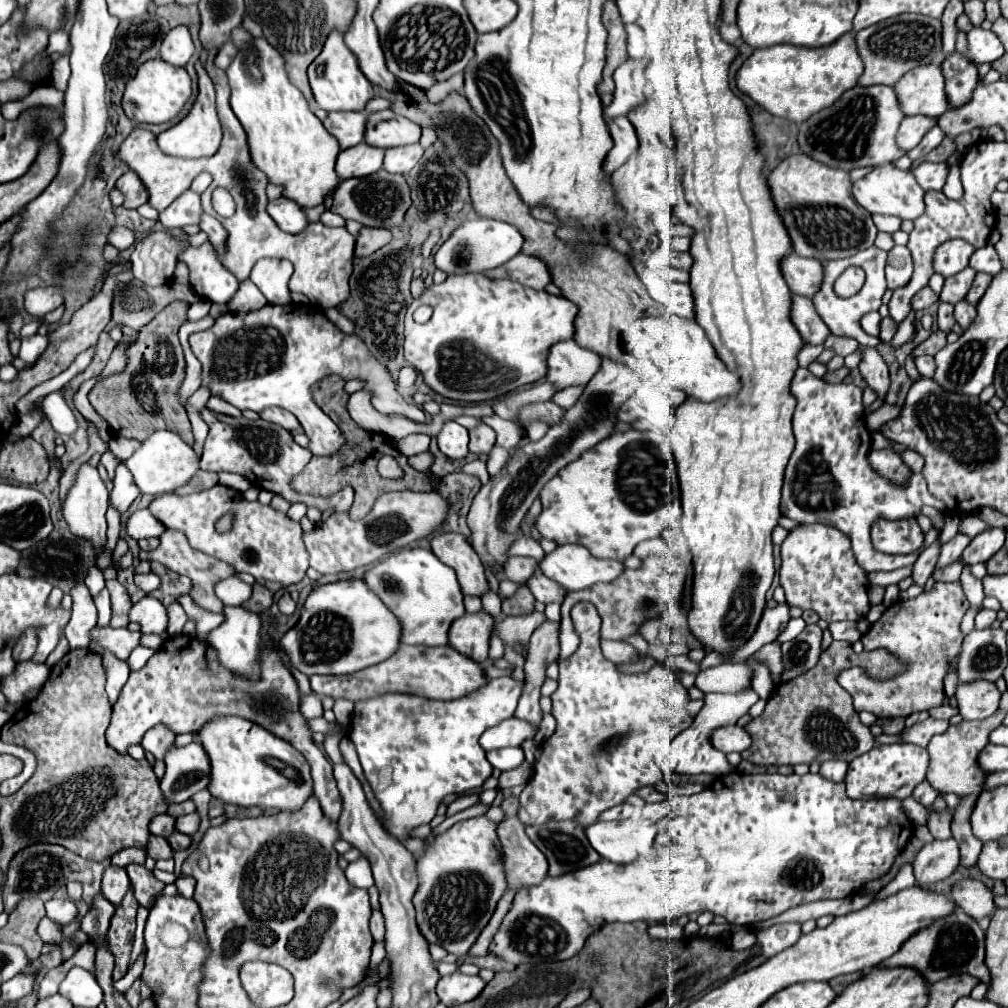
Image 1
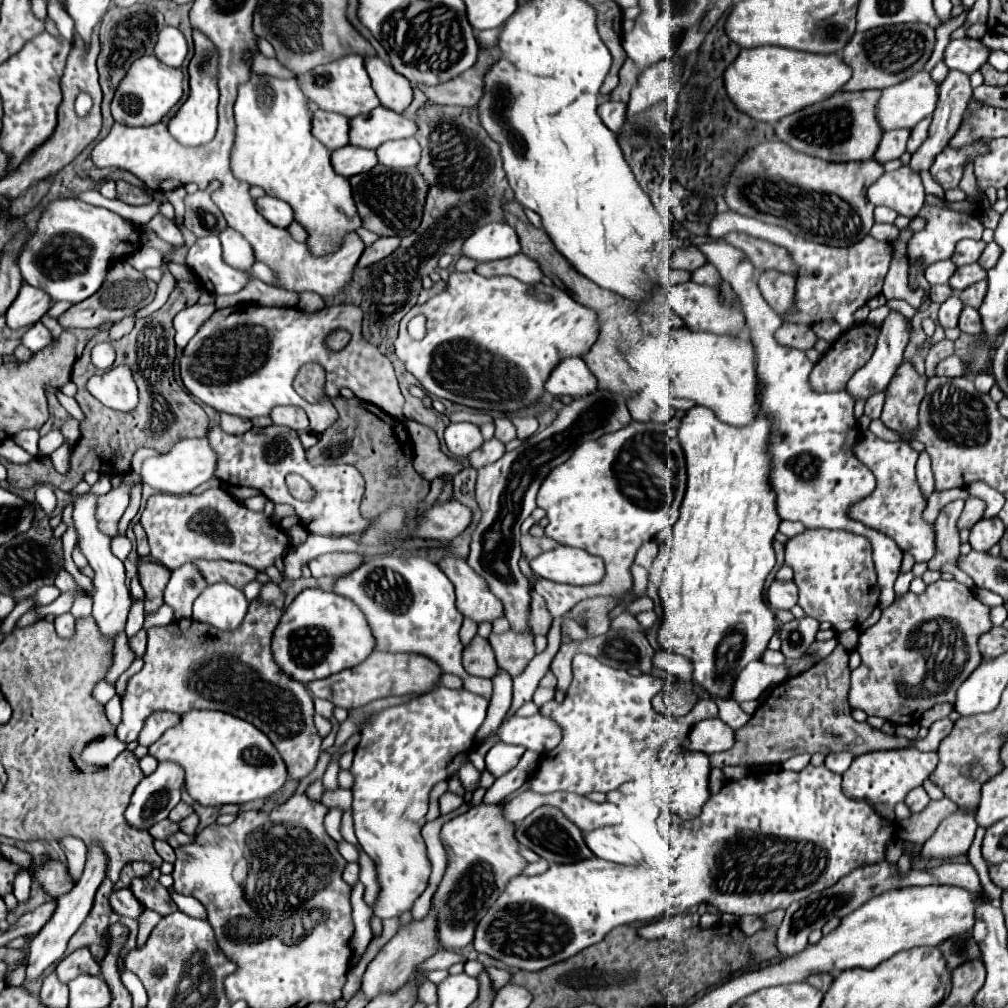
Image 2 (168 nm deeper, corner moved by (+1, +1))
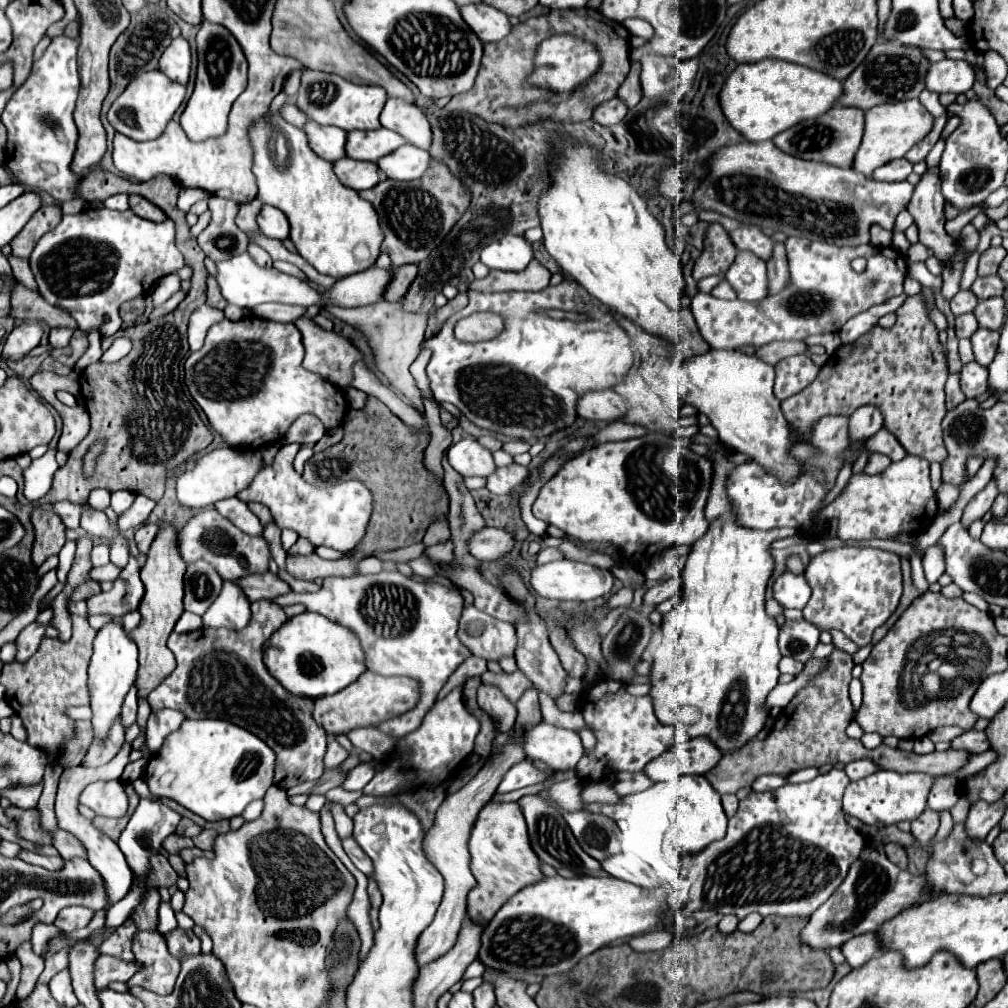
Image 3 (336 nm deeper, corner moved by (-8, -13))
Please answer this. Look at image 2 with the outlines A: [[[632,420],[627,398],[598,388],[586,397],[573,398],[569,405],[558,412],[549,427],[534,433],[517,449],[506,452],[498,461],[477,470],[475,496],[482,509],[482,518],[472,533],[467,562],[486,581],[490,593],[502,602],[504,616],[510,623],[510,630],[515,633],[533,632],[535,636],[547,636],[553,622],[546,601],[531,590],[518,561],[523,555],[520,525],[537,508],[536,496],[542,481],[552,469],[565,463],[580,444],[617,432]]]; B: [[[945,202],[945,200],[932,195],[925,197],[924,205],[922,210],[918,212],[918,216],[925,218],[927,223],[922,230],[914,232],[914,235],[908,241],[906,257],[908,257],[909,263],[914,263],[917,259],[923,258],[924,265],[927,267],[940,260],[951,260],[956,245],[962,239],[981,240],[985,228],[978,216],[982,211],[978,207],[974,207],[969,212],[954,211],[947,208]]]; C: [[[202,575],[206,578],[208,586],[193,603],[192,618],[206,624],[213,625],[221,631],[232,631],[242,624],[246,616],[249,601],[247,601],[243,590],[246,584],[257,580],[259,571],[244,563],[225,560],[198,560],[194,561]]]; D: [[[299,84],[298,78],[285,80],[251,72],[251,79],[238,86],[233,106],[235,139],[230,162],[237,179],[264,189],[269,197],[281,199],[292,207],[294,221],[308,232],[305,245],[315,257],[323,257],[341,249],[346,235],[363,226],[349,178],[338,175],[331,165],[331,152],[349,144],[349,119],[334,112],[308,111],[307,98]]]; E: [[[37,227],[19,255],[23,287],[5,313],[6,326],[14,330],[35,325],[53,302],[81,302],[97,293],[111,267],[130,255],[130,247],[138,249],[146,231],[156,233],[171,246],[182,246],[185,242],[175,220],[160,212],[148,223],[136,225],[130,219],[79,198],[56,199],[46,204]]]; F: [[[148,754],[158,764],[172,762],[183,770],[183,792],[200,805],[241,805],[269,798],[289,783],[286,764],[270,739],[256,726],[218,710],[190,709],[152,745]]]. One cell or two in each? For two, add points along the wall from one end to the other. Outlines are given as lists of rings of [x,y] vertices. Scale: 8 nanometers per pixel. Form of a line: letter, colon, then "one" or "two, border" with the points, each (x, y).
A: two, border (531, 590), (528, 624), (532, 631)
B: one
C: two, border (208, 585), (222, 581), (228, 582), (242, 590)
D: two, border (311, 112), (311, 134), (331, 151)
E: two, border (24, 283), (40, 288), (51, 298), (52, 302)
F: one

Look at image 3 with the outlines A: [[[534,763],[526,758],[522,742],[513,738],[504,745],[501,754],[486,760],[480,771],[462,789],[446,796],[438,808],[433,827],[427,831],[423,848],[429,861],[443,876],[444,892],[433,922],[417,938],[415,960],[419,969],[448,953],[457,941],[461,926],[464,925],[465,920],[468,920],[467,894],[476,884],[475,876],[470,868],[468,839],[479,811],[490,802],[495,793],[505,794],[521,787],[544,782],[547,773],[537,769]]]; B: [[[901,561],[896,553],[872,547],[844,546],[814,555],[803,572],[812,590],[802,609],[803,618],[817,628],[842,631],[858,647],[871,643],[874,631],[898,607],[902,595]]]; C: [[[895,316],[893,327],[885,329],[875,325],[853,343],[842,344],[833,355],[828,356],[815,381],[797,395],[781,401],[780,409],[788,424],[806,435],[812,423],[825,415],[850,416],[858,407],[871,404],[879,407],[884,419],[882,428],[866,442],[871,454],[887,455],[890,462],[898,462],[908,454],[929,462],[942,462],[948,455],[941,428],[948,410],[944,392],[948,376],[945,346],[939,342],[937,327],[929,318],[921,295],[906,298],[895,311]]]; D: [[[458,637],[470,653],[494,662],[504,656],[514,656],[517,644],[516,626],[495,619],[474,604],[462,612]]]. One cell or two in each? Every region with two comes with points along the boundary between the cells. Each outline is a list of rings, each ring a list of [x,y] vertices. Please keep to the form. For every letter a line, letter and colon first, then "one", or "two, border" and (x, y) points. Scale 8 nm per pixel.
A: two, border (526, 758), (515, 762), (502, 775), (495, 789), (496, 792)
B: one
C: two, border (882, 427), (884, 426), (894, 436), (907, 454)
D: one

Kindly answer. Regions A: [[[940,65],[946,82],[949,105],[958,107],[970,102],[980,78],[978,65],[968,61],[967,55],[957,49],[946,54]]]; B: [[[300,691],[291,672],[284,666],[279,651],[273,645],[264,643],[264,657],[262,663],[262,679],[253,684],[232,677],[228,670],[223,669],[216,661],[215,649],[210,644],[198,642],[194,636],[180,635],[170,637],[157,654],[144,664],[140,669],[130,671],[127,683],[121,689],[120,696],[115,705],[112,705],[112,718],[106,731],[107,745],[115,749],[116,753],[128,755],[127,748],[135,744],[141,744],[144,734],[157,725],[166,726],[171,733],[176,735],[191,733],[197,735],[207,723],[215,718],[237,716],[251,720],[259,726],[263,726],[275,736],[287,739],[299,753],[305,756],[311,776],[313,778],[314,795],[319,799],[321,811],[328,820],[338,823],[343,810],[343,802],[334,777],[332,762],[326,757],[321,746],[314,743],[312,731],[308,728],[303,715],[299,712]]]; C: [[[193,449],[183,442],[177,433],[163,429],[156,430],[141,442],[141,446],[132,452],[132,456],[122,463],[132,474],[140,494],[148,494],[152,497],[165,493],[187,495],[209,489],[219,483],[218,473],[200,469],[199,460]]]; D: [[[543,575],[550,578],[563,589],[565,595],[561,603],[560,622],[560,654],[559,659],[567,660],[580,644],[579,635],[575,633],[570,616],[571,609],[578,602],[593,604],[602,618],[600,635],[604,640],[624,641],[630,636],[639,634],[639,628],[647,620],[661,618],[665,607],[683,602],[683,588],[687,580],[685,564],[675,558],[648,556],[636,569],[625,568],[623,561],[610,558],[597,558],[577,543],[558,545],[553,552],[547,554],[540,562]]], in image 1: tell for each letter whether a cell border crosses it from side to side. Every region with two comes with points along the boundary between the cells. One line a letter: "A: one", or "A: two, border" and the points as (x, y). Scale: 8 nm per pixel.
A: one
B: one
C: two, border (199, 468), (187, 483), (178, 486), (174, 492)
D: two, border (625, 568), (613, 581), (599, 582), (589, 588), (565, 594)

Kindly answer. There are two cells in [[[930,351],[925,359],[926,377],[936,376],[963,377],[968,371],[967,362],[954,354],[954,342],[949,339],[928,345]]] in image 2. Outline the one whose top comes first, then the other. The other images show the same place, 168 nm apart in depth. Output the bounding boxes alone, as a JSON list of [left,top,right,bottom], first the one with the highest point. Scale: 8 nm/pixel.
[[925,338,954,378],[936,354,968,377]]

